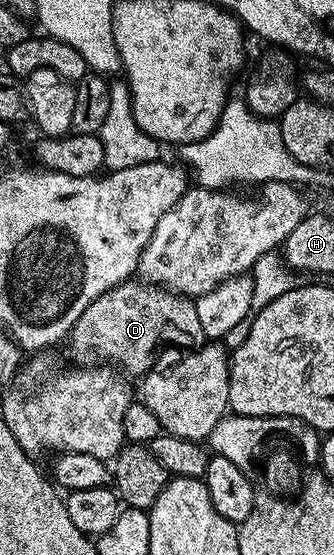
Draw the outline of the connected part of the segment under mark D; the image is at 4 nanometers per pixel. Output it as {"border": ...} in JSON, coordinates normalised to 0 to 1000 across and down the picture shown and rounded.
{"border":[[[389,501],[365,508],[356,515],[344,515],[308,530],[296,530],[296,537],[284,544],[272,544],[272,551],[260,551],[260,559],[249,559],[249,566],[237,566],[237,573],[225,580],[204,620],[210,618],[207,627],[219,632],[222,645],[231,647],[222,650],[240,652],[246,658],[272,659],[287,652],[311,652],[317,658],[347,659],[374,674],[389,674],[386,670],[431,674],[461,661],[458,640],[464,640],[491,620],[521,620],[524,625],[542,627],[539,631],[575,631],[602,625],[605,620],[617,618],[617,613],[620,607],[608,602],[608,586],[596,582],[596,559],[575,539],[533,533],[530,528],[506,526],[497,519],[473,519],[467,512],[440,512],[419,503]]]}

